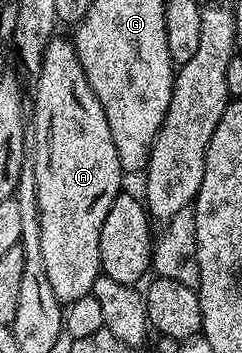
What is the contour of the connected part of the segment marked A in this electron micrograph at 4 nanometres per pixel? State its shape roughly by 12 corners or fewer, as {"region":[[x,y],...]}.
{"region":[[73,40],[32,97],[44,271],[93,293],[124,170]]}

